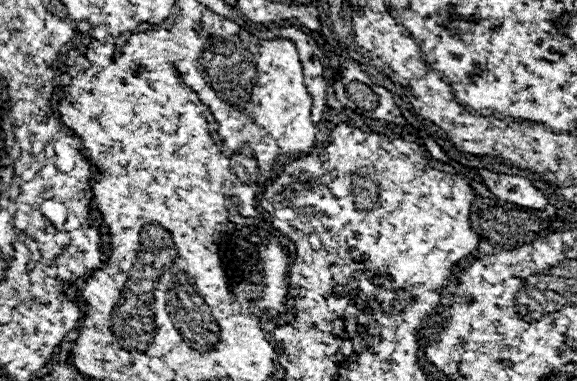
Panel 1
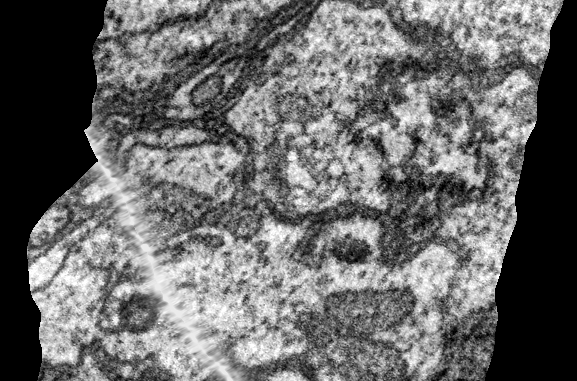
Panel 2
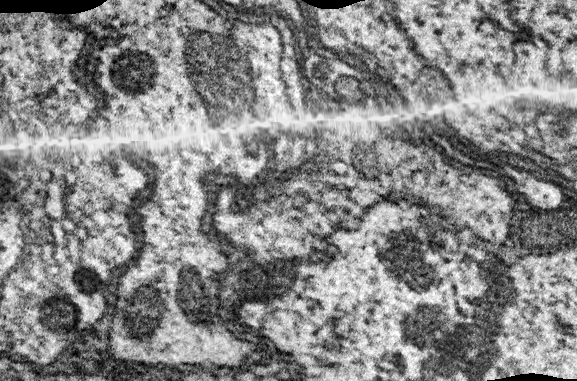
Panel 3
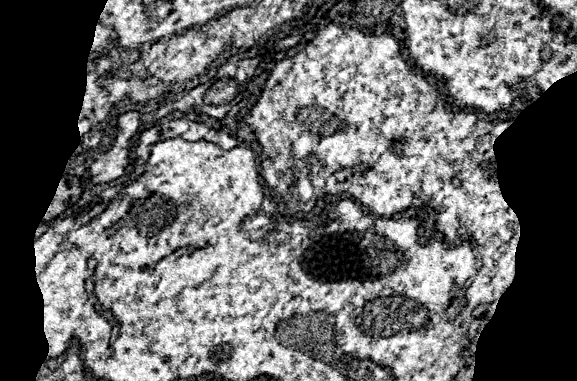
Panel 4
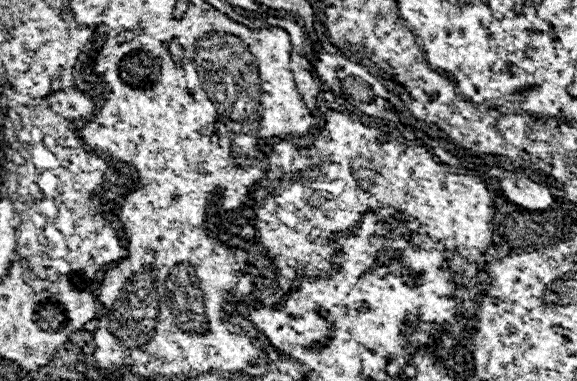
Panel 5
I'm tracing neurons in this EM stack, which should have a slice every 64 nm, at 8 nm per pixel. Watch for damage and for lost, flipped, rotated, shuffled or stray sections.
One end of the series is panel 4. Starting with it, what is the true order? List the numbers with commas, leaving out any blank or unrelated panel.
4, 1, 2, 5, 3

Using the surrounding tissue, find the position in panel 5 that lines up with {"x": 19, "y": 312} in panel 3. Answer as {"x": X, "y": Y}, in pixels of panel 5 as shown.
{"x": 11, "y": 313}

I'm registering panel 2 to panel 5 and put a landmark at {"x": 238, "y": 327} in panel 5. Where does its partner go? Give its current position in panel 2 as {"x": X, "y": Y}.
{"x": 405, "y": 266}

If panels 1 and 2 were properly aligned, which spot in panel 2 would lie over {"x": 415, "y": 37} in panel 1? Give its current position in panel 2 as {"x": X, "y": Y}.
{"x": 167, "y": 23}

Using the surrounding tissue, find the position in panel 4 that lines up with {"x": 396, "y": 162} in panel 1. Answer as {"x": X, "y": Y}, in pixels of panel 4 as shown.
{"x": 291, "y": 79}

